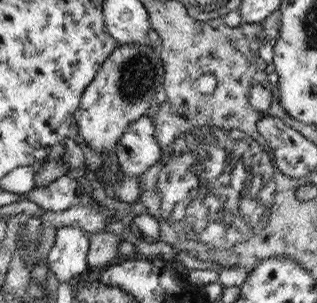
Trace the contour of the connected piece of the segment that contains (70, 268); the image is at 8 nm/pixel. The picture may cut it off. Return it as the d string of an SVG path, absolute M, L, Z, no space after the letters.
M63 226L57 229L57 240L46 264L60 283L71 281L89 268L89 236L82 227Z

